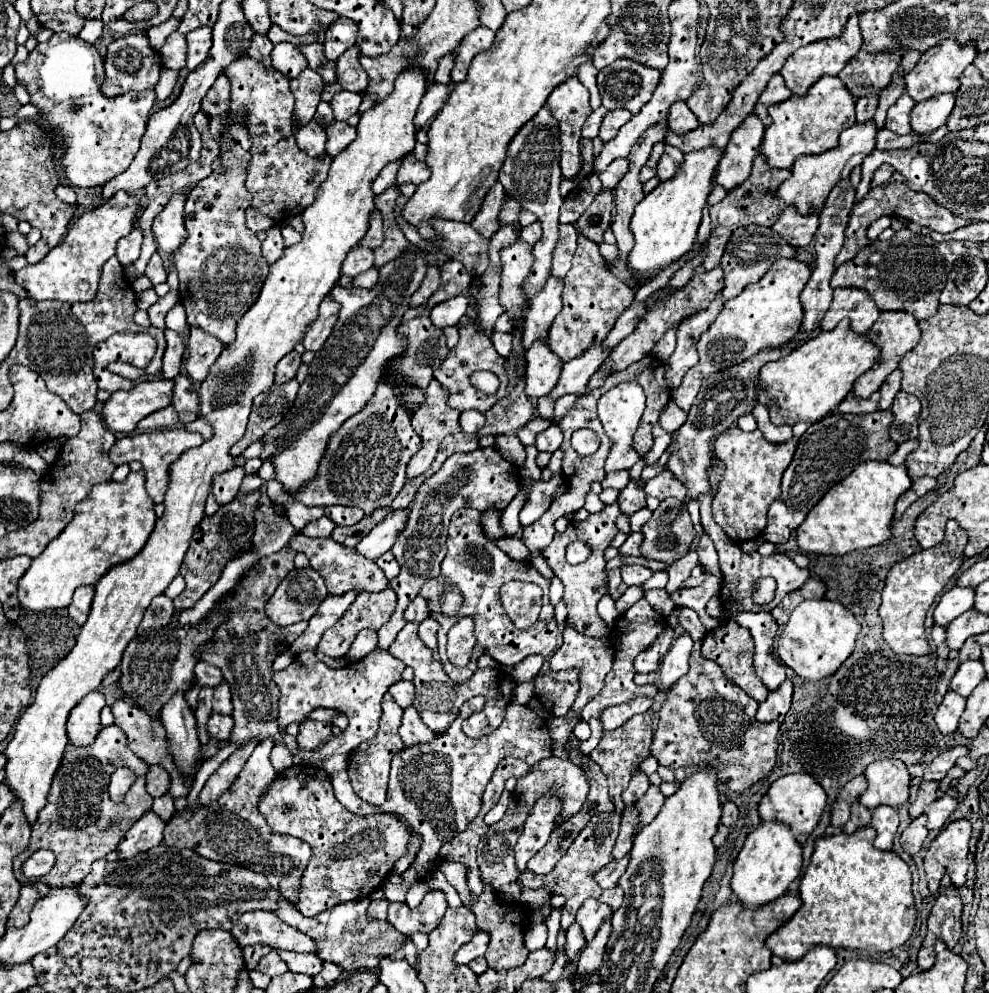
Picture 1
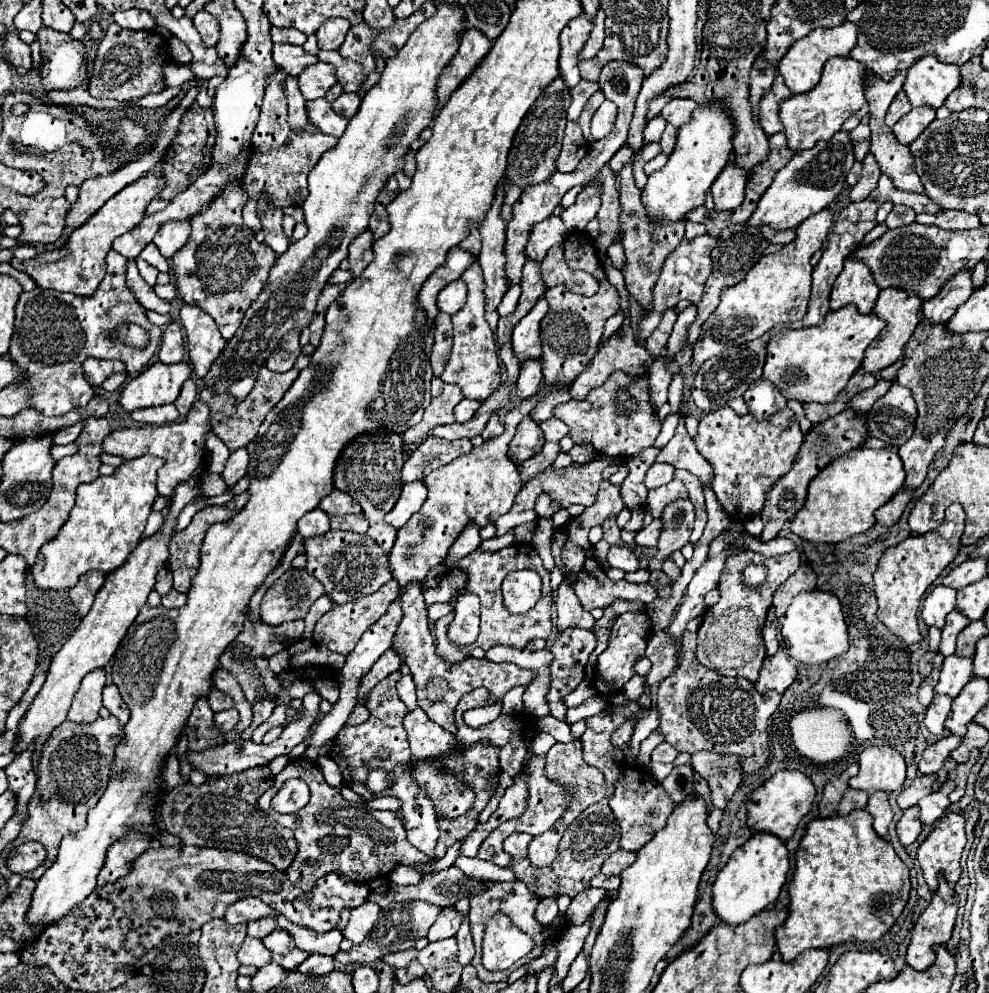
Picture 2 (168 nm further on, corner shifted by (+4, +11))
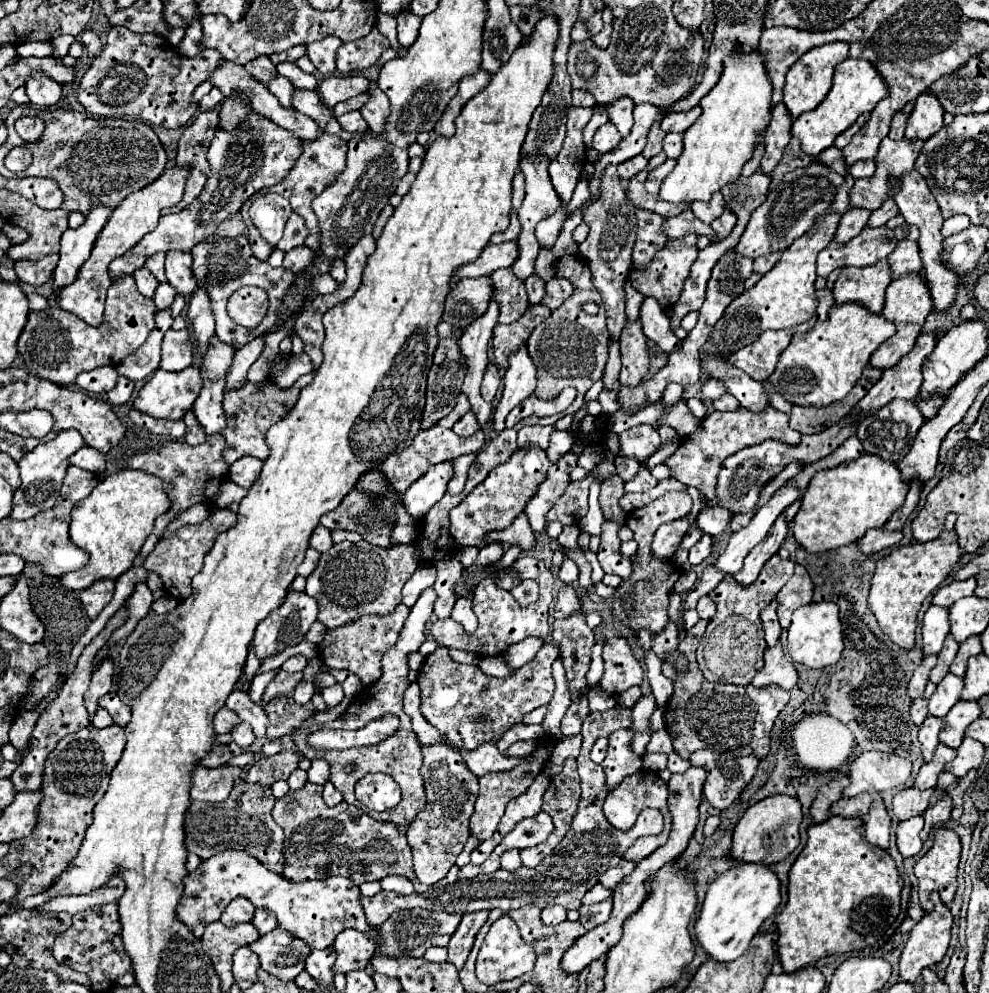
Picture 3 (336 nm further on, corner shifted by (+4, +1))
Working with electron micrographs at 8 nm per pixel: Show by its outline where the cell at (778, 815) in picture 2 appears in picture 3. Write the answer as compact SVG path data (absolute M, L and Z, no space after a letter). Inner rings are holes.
M771 795L751 805L741 821L735 825L731 857L743 863L773 865L783 861L799 845L799 825L803 821L803 809L799 799L791 795Z

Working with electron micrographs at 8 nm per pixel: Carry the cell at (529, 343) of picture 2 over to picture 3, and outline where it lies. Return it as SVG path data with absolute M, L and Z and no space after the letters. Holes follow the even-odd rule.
M521 343L521 347L513 351L513 355L509 355L509 369L505 373L505 389L493 411L495 431L505 429L503 423L505 423L507 413L535 391L535 381L537 381L537 369L533 367L533 361L529 359L527 343Z

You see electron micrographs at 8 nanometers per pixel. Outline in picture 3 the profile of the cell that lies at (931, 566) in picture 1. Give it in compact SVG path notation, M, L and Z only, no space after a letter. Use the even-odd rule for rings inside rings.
M949 513L945 521L945 529L941 535L927 543L911 543L901 549L895 549L891 555L877 561L875 575L871 579L869 591L869 607L877 617L881 631L897 645L911 649L915 645L915 627L917 627L917 613L921 603L927 595L931 595L955 569L959 563L961 551L955 533L957 515Z

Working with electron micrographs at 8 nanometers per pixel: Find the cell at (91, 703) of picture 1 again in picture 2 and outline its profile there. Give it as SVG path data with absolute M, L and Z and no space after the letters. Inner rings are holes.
M95 669L87 673L87 677L81 681L79 691L73 697L73 705L69 709L67 719L75 723L91 723L99 717L101 709L101 691L105 687L105 671Z

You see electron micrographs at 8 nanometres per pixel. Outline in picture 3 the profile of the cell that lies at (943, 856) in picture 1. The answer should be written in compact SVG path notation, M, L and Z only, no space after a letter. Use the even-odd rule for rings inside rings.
M937 829L935 831L935 839L933 839L933 847L915 863L915 877L919 881L919 903L921 907L929 913L933 911L933 901L929 899L931 891L939 891L941 901L945 905L951 903L955 891L957 891L957 865L959 865L959 855L961 855L961 841L957 837L955 831L951 829Z

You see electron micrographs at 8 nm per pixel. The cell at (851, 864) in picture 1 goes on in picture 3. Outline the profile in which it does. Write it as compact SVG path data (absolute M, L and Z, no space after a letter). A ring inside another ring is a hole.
M829 817L825 823L811 825L807 835L807 845L799 853L797 861L789 871L787 905L775 917L779 929L777 953L785 973L795 973L807 965L813 965L821 957L847 951L861 951L863 947L875 945L885 935L885 931L895 923L901 909L903 879L891 855L885 849L873 847L865 839L865 825L861 819Z

